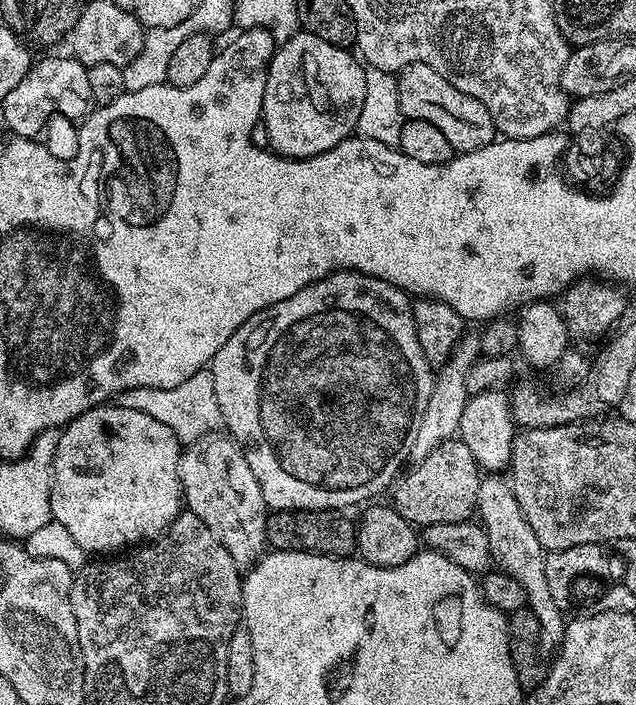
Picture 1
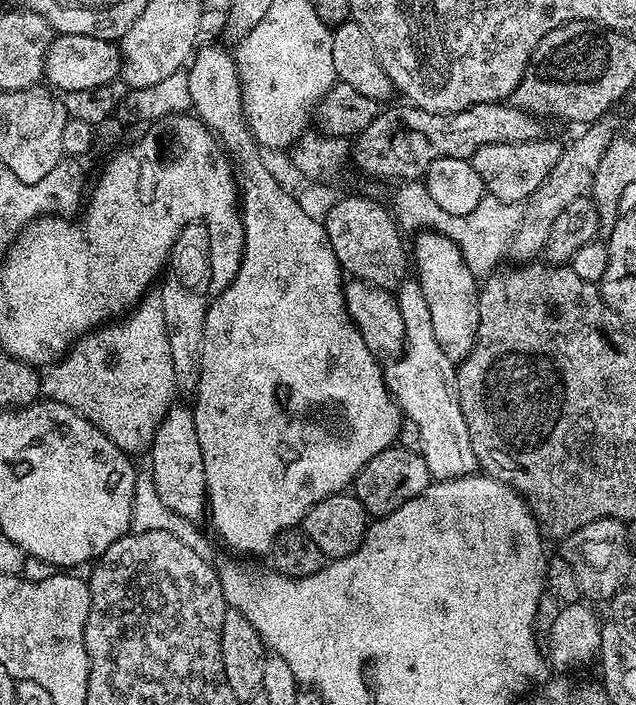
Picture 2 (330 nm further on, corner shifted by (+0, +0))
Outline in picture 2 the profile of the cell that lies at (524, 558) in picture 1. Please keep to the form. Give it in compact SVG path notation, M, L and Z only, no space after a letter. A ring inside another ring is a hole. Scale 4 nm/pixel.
M405 278L395 289L394 295L402 310L404 350L389 363L392 365L384 368L388 391L392 393L392 399L401 413L412 419L420 435L418 451L433 478L453 480L459 476L471 476L478 465L456 389L457 365L442 354L442 346L438 346L438 338L434 338L434 326L430 326L430 306L426 304L419 280Z

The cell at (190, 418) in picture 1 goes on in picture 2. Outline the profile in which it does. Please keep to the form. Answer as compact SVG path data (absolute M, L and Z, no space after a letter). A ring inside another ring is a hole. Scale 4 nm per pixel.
M145 295L119 322L81 336L59 363L41 375L40 396L70 406L124 452L147 453L162 418L174 406L172 399L178 396L159 295Z

